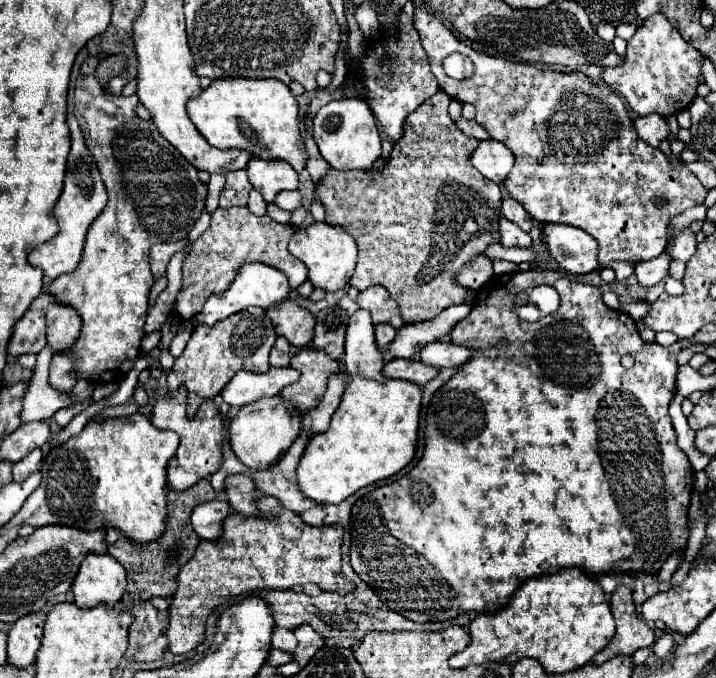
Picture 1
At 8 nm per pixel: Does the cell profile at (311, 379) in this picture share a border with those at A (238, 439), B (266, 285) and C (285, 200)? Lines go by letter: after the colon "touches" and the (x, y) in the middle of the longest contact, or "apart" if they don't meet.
A: touches (291, 401)
B: apart
C: apart

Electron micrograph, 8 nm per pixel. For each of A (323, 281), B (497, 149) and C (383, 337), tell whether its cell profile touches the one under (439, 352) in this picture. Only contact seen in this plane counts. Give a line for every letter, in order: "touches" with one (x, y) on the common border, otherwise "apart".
A: apart
B: apart
C: apart

